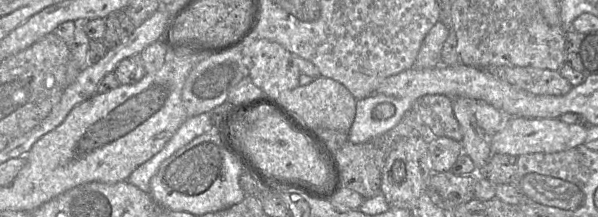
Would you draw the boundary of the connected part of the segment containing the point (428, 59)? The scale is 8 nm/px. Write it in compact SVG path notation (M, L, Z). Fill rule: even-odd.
M439 20L424 38L414 67L418 69L434 68L441 65L441 52L451 29Z

